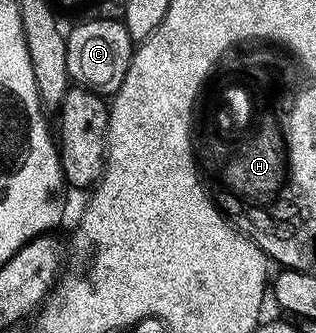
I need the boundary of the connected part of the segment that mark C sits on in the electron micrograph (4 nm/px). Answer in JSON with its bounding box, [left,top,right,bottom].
[66,19,136,97]

